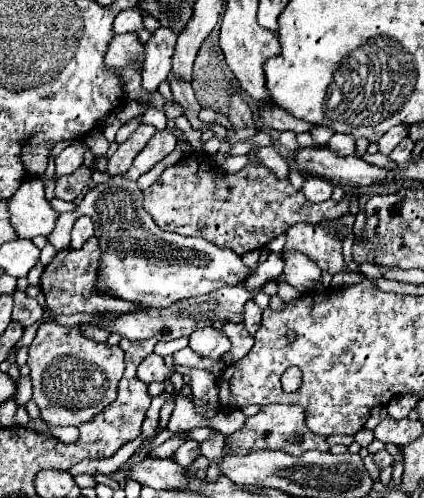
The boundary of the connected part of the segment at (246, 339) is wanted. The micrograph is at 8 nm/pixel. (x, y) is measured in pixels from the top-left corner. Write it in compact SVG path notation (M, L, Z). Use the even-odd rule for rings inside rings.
M226 323L226 325L222 327L222 331L224 331L224 335L230 339L230 343L232 343L232 349L230 349L228 355L224 357L224 363L226 363L226 365L236 363L236 361L240 361L242 357L246 357L246 355L250 353L250 349L252 349L252 345L254 345L254 337L244 329L242 323L238 323L238 325Z

